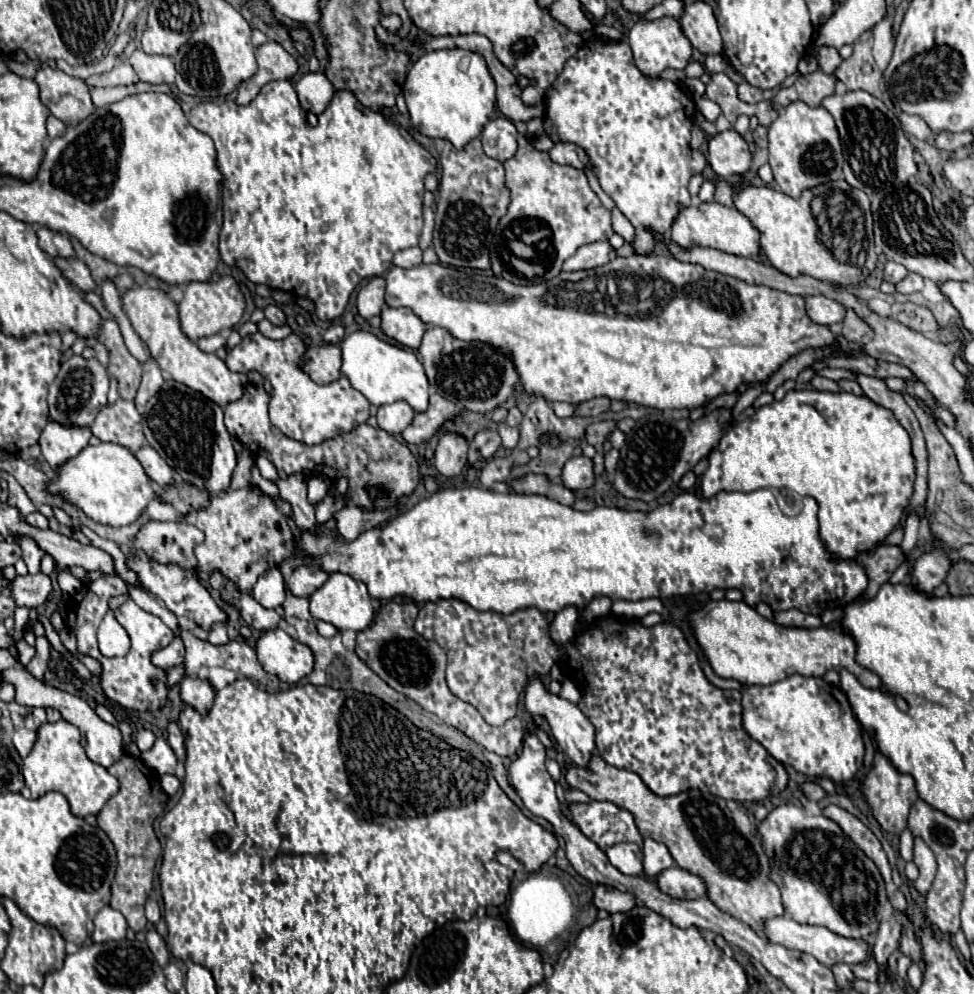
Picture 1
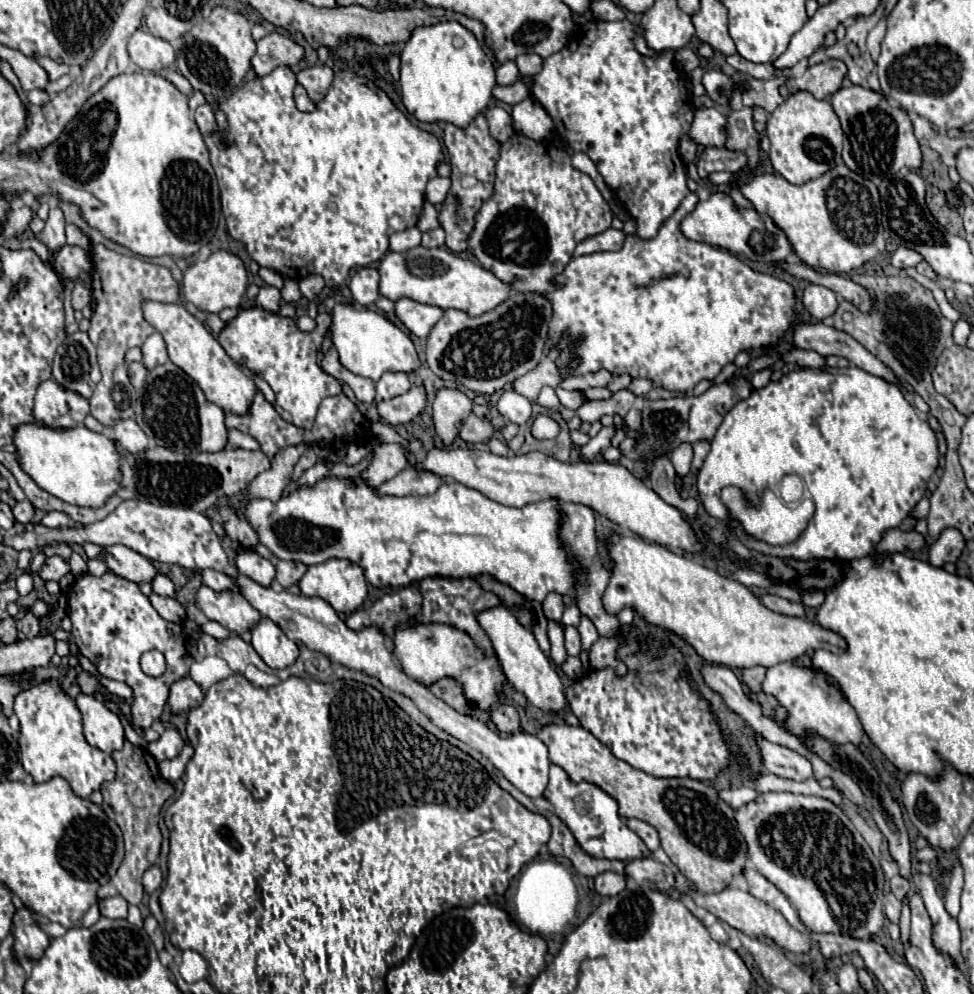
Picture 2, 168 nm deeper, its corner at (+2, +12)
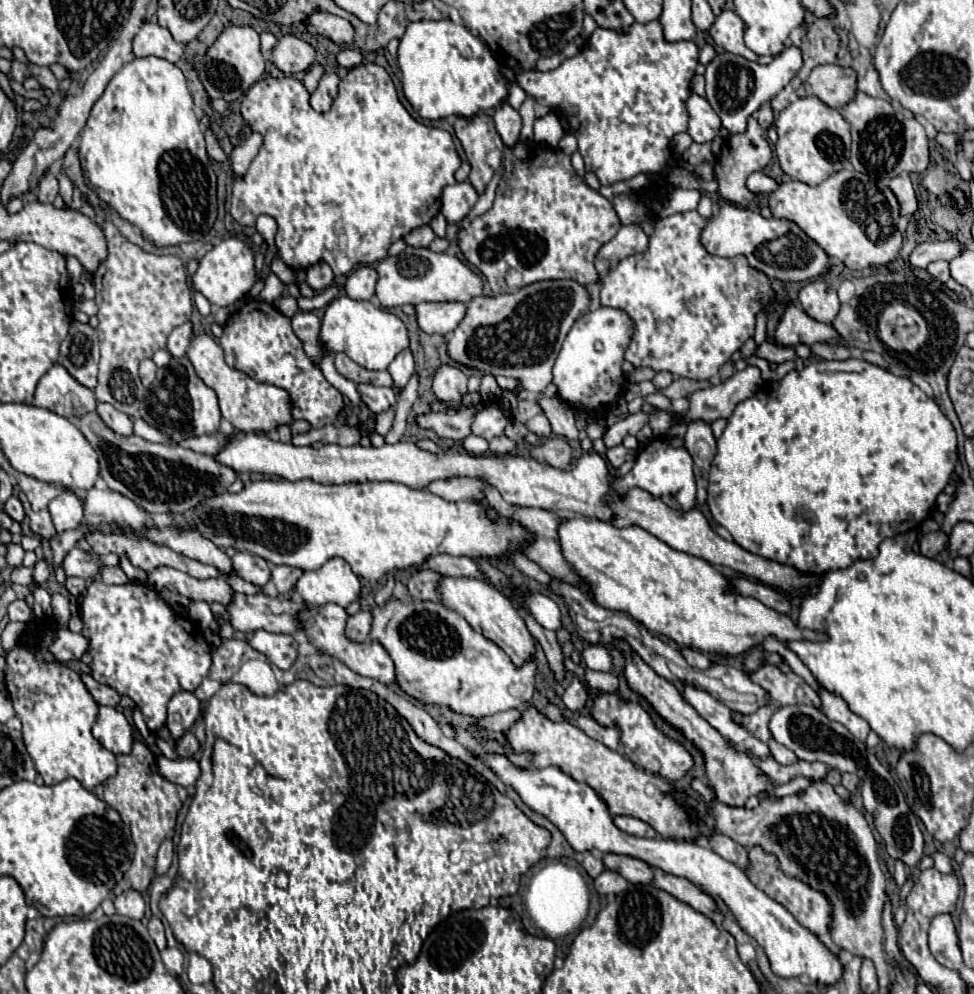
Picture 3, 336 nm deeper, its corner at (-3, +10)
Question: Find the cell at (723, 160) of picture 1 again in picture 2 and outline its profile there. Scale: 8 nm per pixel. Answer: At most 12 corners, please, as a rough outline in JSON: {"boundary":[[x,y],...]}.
{"boundary":[[696,107],[690,139],[724,147],[726,117],[716,107]]}

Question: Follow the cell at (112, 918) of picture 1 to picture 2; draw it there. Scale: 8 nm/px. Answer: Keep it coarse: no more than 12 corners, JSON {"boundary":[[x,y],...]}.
{"boundary":[[120,895],[100,899],[100,913],[126,919],[128,901]]}

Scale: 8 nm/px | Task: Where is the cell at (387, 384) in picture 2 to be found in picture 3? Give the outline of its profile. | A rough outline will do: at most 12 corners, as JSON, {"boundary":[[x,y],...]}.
{"boundary":[[411,351],[389,365],[393,387],[403,389],[415,373]]}

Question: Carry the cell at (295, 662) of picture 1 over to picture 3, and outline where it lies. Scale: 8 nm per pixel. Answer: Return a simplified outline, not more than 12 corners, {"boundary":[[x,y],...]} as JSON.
{"boundary":[[255,631],[249,645],[281,671],[297,659],[297,641],[285,633]]}

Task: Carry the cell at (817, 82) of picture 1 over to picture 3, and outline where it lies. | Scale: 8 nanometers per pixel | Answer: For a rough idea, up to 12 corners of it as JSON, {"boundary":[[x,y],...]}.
{"boundary":[[819,65],[803,87],[841,109],[855,97],[855,71]]}

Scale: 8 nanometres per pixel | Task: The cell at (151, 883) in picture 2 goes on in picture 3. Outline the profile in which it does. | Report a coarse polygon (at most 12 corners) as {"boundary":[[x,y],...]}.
{"boundary":[[165,839],[157,853],[155,873],[165,875],[173,857],[173,841]]}

